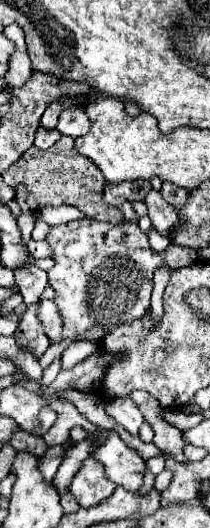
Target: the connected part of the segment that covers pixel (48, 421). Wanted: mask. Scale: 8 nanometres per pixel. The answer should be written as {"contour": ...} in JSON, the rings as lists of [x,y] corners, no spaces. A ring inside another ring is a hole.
{"contour":[[[43,407],[38,415],[39,427],[35,431],[31,431],[35,437],[43,437],[43,433],[55,423],[57,413],[48,407]]]}

